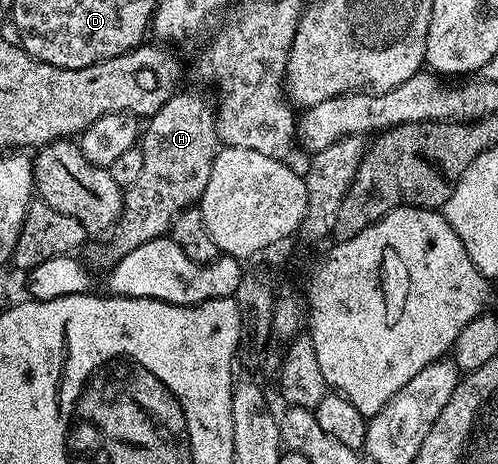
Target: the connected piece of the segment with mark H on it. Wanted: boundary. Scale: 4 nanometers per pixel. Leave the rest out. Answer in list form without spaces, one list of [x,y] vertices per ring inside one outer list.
[[[177,90],[176,94],[172,95],[166,101],[166,105],[162,105],[162,109],[158,109],[158,113],[154,113],[148,120],[148,128],[143,128],[142,138],[139,140],[138,146],[142,149],[142,157],[146,162],[142,164],[142,174],[135,179],[134,185],[130,185],[124,191],[124,213],[122,216],[122,228],[128,235],[136,234],[143,236],[144,239],[159,239],[167,236],[172,229],[172,223],[177,219],[182,212],[188,207],[195,207],[199,204],[202,193],[206,189],[206,181],[210,181],[210,169],[214,165],[214,157],[218,150],[218,140],[216,137],[216,112],[214,110],[213,100],[208,100],[206,96],[199,95],[196,91]]]

